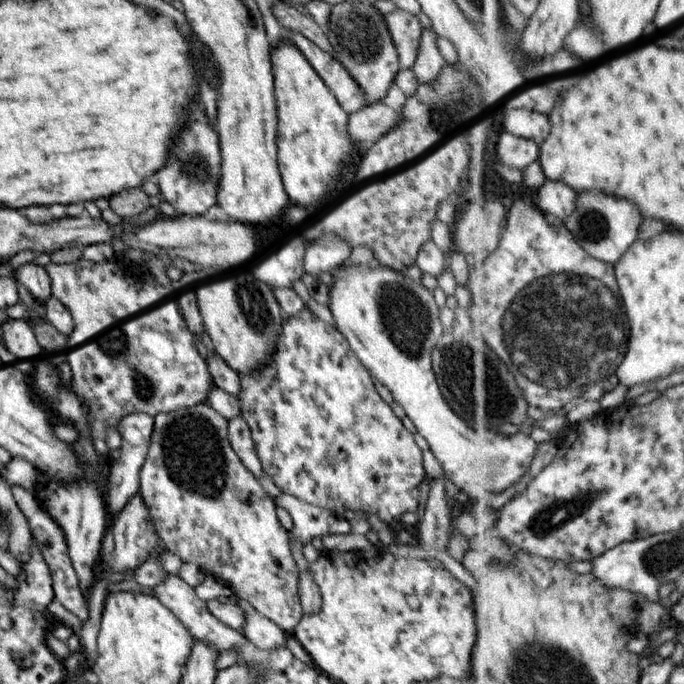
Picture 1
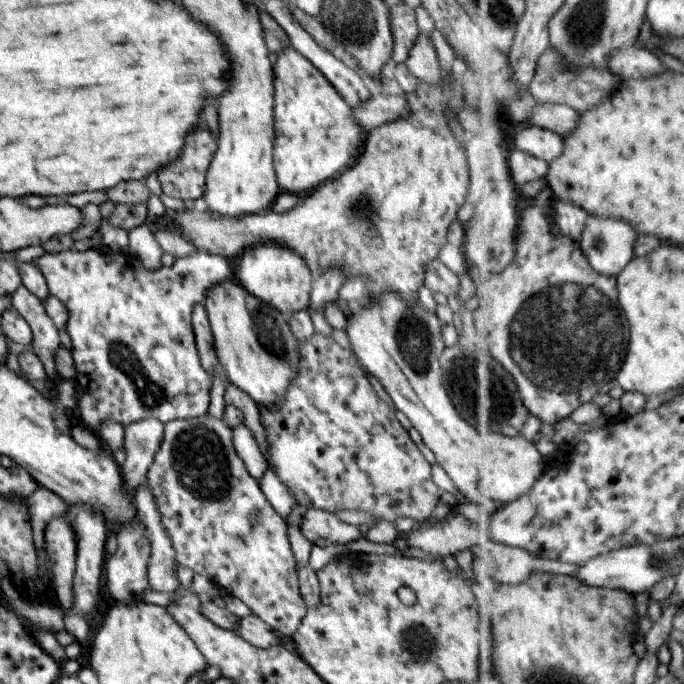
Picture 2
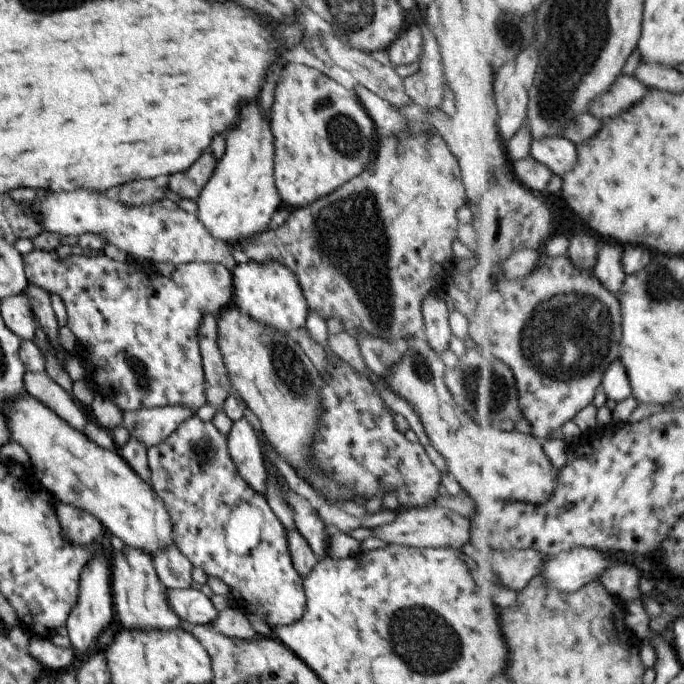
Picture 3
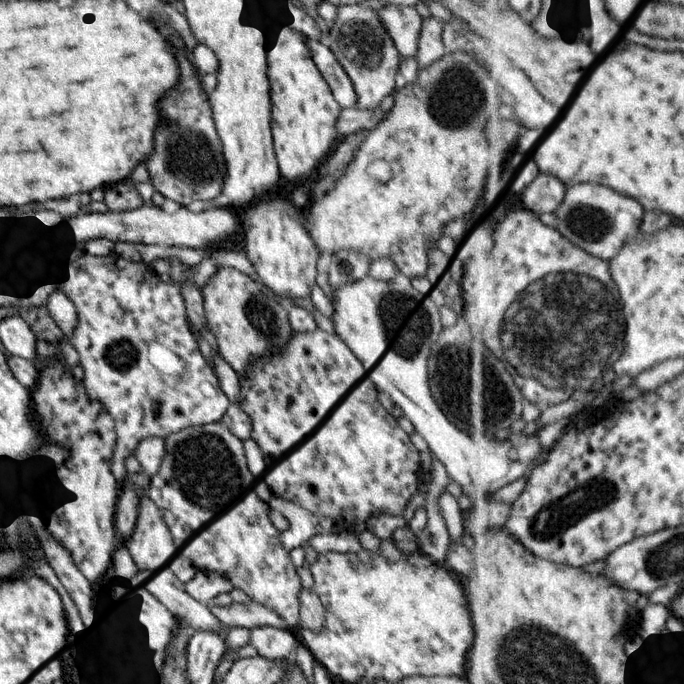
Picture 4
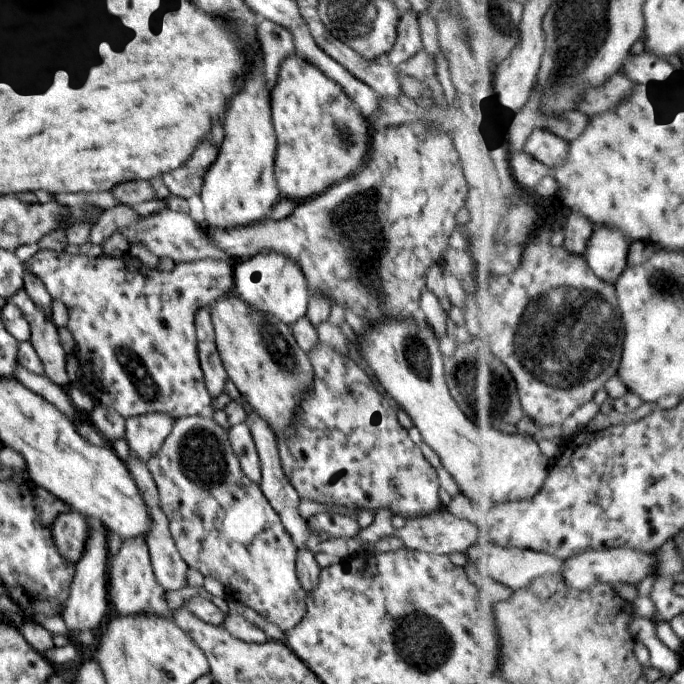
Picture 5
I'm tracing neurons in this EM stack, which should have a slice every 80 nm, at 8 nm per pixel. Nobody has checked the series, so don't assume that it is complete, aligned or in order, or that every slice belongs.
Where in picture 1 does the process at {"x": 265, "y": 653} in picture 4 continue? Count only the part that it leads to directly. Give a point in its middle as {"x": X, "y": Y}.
{"x": 260, "y": 632}

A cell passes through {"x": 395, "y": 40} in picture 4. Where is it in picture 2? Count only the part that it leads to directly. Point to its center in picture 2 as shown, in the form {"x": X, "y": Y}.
{"x": 404, "y": 25}

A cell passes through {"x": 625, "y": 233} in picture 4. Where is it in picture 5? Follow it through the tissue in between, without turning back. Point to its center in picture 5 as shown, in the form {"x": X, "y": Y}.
{"x": 608, "y": 254}

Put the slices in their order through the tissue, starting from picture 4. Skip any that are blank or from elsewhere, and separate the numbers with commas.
4, 1, 2, 5, 3

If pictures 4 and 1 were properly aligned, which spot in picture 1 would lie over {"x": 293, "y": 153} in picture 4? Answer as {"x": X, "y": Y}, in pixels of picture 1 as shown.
{"x": 294, "y": 162}

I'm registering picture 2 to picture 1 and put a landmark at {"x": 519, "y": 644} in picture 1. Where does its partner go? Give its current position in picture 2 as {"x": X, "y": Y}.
{"x": 521, "y": 648}

